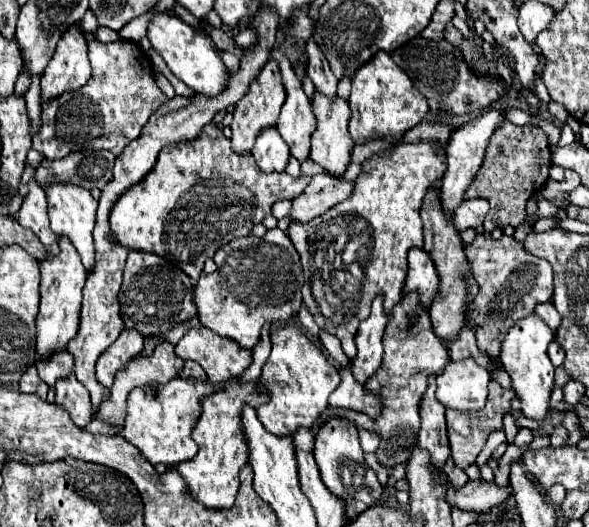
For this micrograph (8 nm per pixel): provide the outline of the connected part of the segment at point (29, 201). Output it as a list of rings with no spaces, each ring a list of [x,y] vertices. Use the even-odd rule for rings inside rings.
[[[32,180],[30,182],[30,192],[28,196],[24,198],[24,204],[22,204],[22,210],[18,214],[18,222],[32,230],[38,240],[46,246],[46,250],[50,254],[58,254],[60,248],[58,248],[58,238],[54,238],[52,230],[50,230],[50,220],[48,220],[48,208],[46,208],[46,194],[44,190]]]

